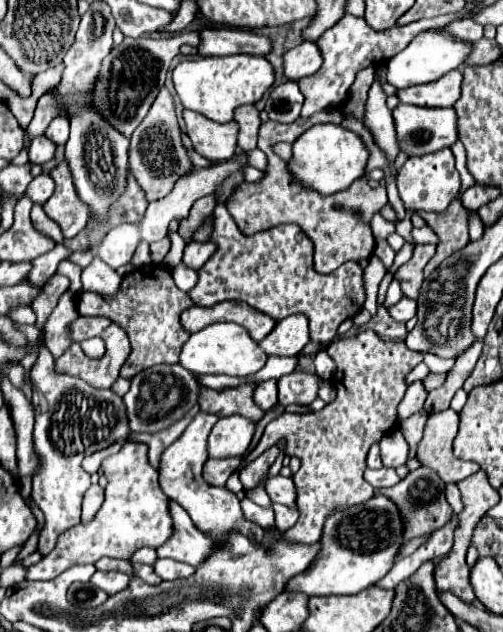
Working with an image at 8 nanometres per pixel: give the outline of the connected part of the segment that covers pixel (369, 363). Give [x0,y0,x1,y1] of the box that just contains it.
[242,329,422,545]

